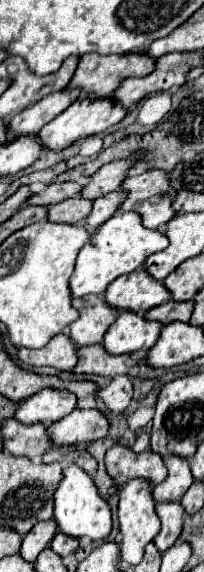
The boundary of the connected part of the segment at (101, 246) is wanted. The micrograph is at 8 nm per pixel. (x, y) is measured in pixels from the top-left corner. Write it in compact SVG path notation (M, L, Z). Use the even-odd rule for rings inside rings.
M117 211L109 221L105 221L99 229L93 231L89 243L85 243L85 247L79 251L75 271L69 279L71 297L83 297L89 293L95 293L95 295L105 293L107 285L113 279L143 267L149 255L163 251L167 245L169 245L169 239L159 231L143 227L141 217L137 213Z

